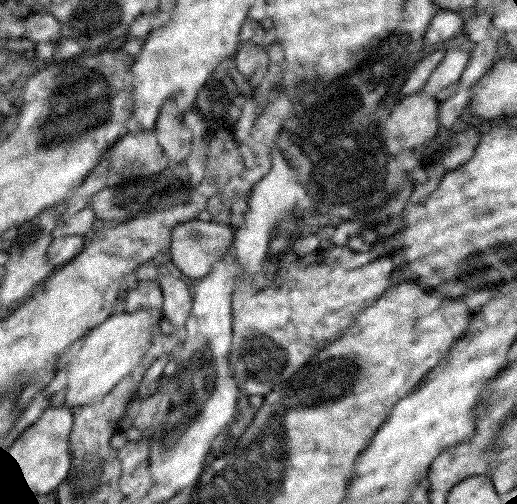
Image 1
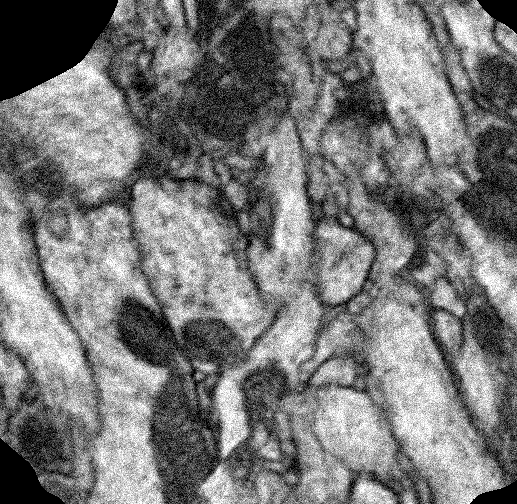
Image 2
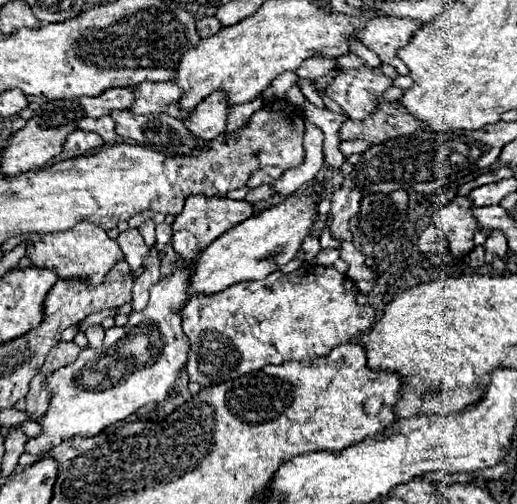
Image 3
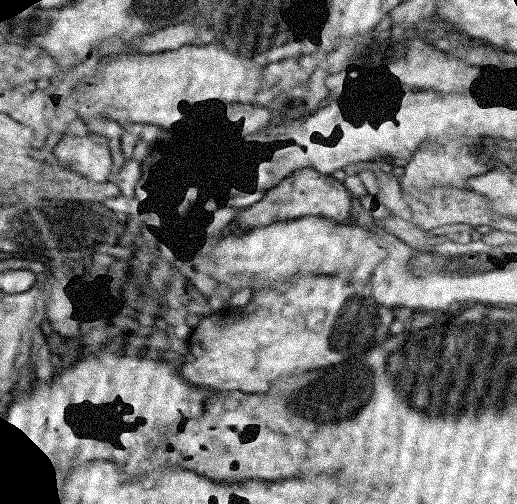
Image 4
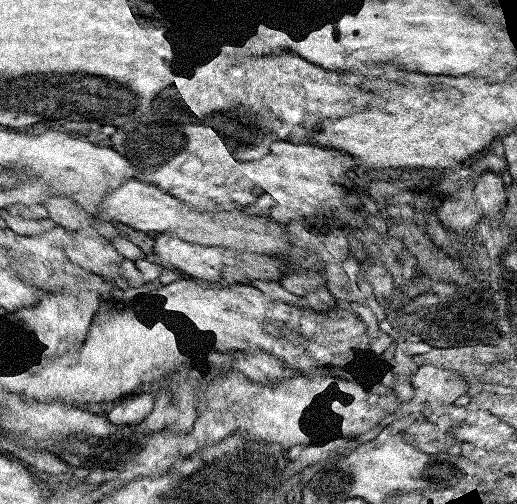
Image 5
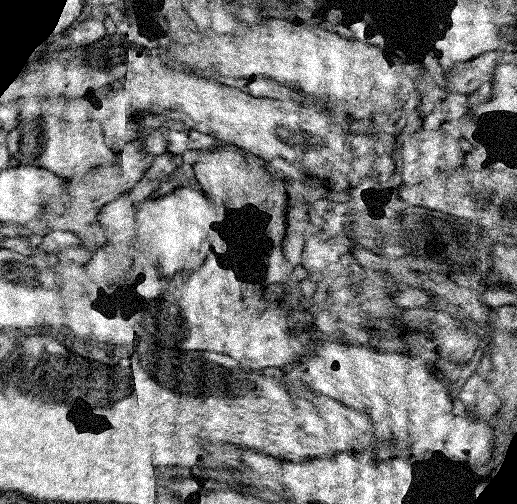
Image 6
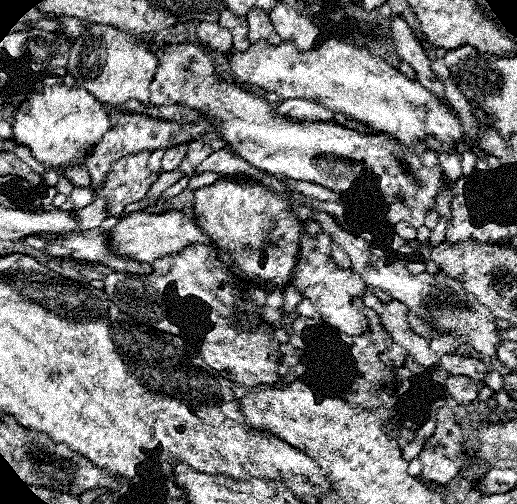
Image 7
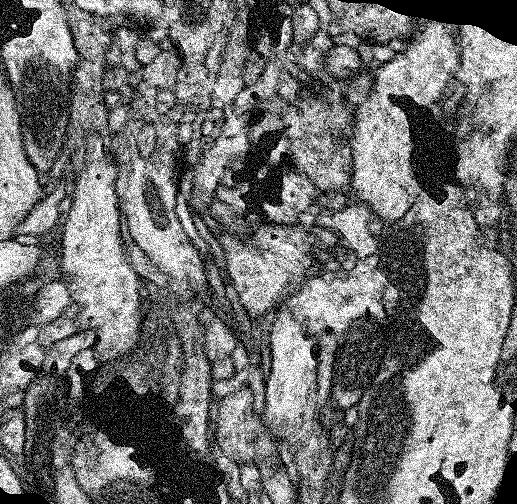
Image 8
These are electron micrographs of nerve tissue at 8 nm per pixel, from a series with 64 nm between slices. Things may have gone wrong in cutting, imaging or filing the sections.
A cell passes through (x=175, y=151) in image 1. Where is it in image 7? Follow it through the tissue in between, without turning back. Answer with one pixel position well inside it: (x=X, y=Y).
(x=300, y=110)

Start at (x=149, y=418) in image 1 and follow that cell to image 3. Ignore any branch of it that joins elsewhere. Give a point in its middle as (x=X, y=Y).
(x=95, y=336)

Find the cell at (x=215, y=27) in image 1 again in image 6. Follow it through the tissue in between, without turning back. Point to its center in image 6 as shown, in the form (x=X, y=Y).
(x=361, y=79)

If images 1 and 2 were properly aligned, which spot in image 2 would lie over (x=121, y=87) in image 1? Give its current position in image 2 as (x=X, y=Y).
(x=469, y=135)

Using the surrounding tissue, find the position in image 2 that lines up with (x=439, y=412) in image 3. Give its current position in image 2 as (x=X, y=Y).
(x=20, y=174)

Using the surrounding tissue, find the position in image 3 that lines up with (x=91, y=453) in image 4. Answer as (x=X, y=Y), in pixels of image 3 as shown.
(x=494, y=354)

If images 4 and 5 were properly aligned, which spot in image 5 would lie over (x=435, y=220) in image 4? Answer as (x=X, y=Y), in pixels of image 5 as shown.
(x=54, y=240)

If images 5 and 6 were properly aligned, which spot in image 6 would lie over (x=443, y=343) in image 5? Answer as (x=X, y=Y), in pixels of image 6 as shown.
(x=420, y=212)

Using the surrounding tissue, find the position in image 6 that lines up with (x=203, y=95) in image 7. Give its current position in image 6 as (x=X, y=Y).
(x=150, y=90)

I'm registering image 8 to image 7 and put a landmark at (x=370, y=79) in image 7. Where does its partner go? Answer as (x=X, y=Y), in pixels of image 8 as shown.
(x=85, y=226)

